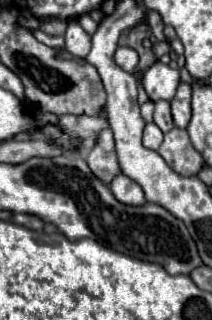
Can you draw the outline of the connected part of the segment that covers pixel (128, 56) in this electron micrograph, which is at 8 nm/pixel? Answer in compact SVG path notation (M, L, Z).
M119 46L115 56L113 56L115 64L121 66L125 72L135 72L137 64L139 64L139 54L133 50L133 48L125 48L125 46Z

